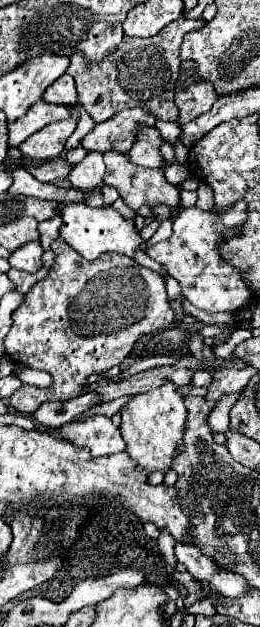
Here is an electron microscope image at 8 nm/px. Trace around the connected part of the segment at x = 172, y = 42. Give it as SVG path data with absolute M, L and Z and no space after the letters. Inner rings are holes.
M178 19L164 27L158 35L148 39L126 37L118 49L104 61L90 63L80 53L70 57L68 75L74 77L78 89L78 103L90 113L96 123L102 123L128 107L148 107L152 115L164 121L176 121L178 109L174 105L174 83L180 67L180 43L184 33L200 29L204 19Z

